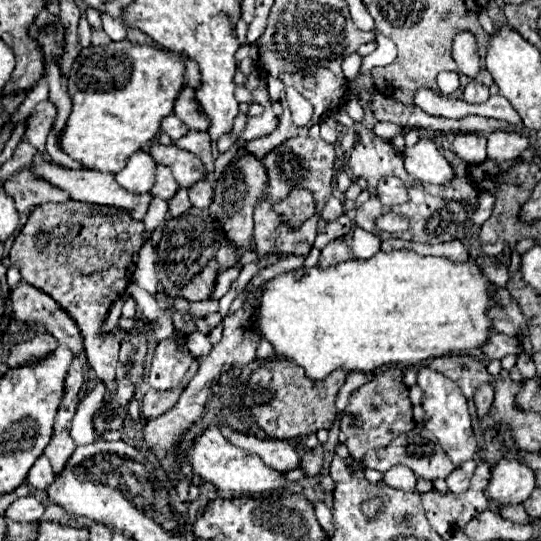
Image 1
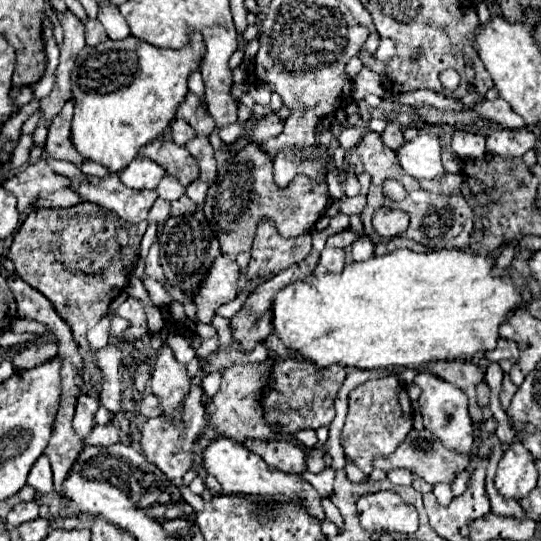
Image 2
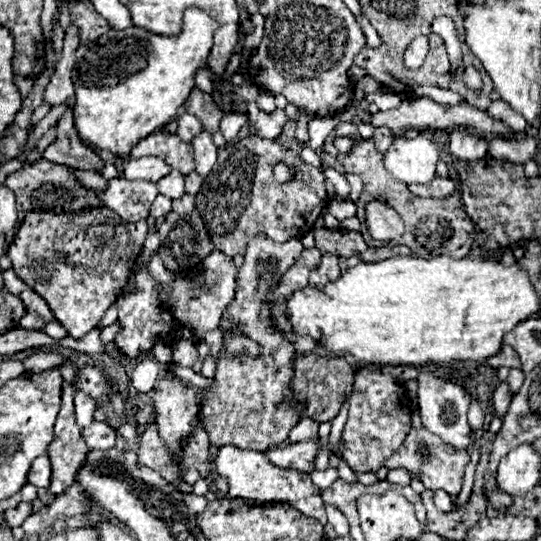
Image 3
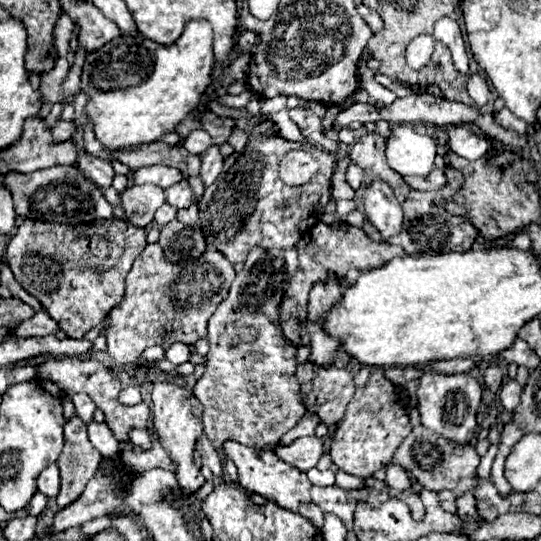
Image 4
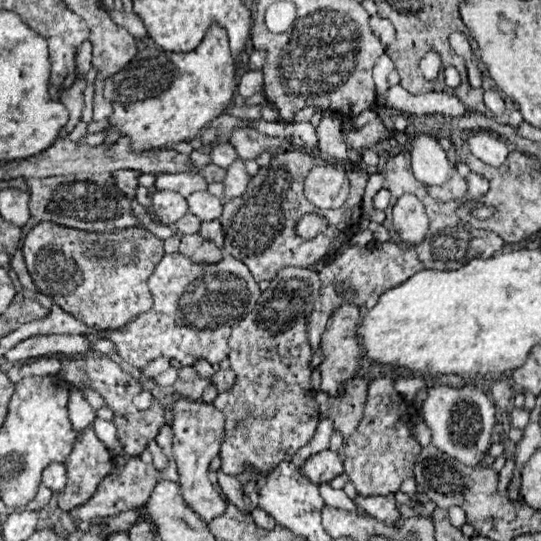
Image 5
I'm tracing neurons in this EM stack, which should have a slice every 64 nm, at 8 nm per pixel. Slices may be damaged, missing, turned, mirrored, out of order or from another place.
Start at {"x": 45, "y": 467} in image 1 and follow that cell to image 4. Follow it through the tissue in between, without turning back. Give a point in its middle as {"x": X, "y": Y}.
{"x": 49, "y": 481}

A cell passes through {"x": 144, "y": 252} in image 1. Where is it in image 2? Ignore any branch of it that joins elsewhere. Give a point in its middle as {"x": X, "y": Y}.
{"x": 157, "y": 291}

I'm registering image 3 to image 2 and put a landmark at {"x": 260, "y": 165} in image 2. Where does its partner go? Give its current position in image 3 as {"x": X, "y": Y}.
{"x": 256, "y": 161}

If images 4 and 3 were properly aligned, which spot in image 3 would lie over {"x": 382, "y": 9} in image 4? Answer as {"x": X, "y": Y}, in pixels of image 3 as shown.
{"x": 375, "y": 15}

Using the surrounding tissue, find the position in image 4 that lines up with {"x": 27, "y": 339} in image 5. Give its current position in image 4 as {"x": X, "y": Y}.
{"x": 14, "y": 345}

